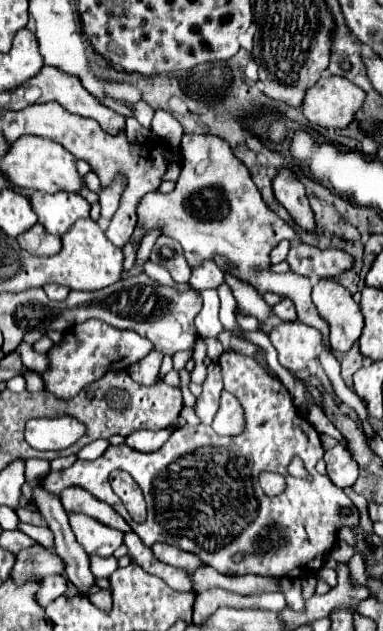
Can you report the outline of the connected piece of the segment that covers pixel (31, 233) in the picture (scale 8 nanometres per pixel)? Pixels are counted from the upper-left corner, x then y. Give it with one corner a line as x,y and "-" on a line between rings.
36,223
26,233
20,233
16,241
32,255
54,255
60,251
60,237
50,235
40,223

